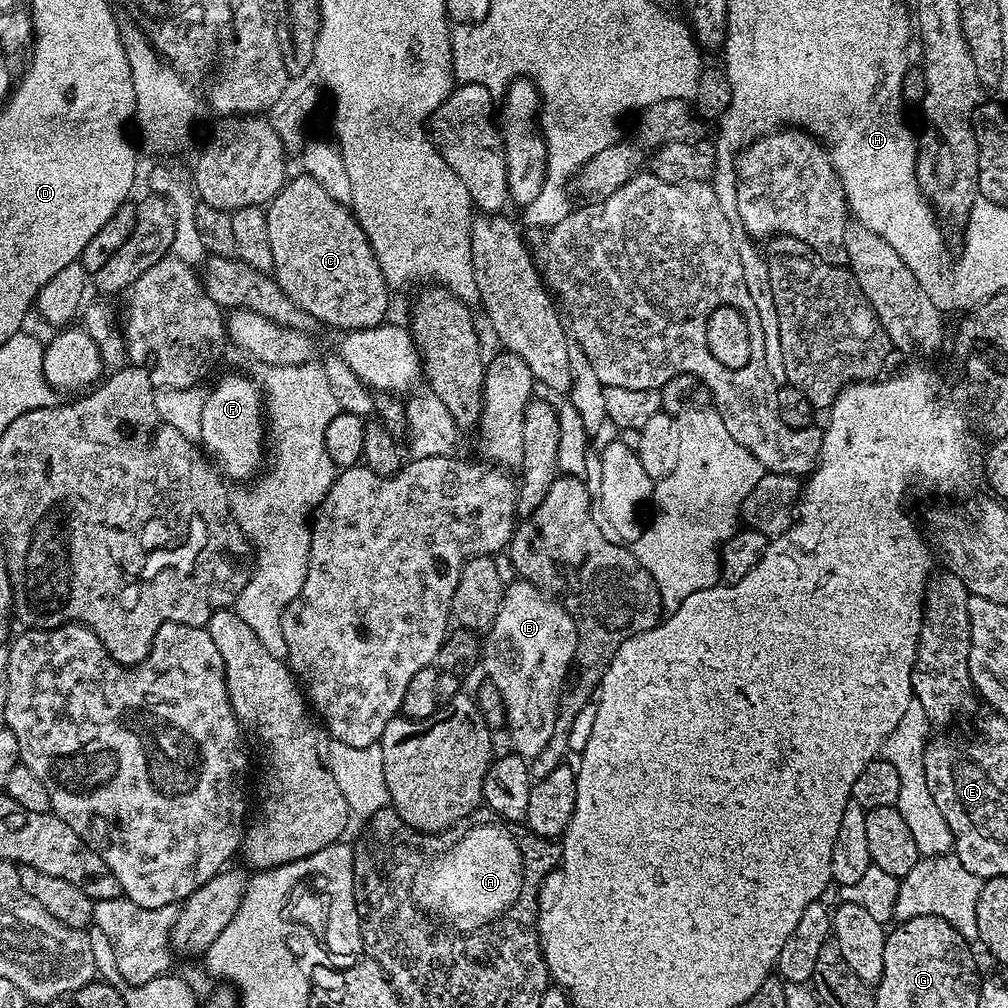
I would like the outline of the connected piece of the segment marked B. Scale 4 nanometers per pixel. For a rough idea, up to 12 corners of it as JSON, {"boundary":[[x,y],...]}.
{"boundary":[[505,587],[482,669],[515,755],[542,753],[576,658],[576,617]]}

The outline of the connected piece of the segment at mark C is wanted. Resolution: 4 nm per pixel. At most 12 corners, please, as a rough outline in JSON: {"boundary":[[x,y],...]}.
{"boundary":[[294,176],[266,208],[276,282],[321,325],[385,323],[351,207]]}

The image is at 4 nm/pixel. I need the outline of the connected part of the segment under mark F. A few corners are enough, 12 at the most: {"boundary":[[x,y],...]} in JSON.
{"boundary":[[248,376],[205,395],[199,443],[225,473],[266,460],[266,400]]}

